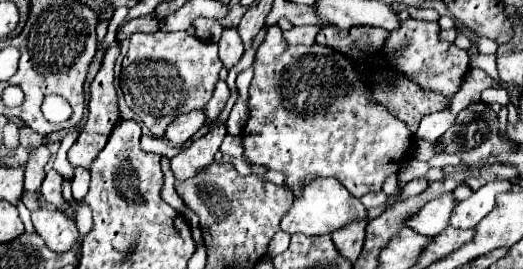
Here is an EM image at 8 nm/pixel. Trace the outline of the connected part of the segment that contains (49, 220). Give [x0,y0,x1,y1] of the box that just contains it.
[31,206,79,252]

